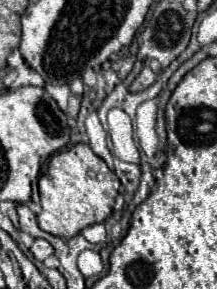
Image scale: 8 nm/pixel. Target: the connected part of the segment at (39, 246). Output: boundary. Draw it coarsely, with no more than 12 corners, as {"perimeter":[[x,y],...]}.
{"perimeter":[[35,239],[31,249],[33,257],[39,261],[53,255],[45,239]]}

